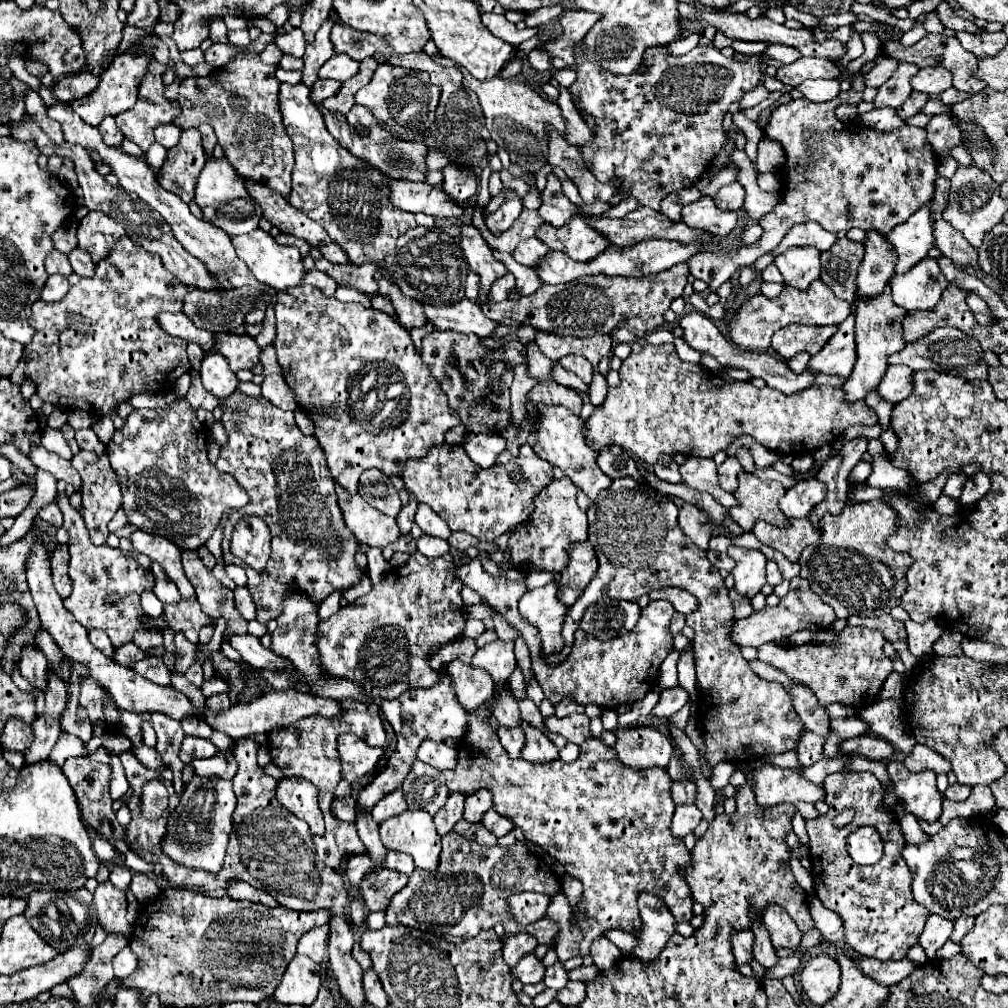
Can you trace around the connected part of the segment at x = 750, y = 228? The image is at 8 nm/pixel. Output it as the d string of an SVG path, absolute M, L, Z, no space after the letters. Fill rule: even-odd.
M749 219L747 224L748 226L746 227L742 235L742 243L744 246L756 242L763 232L762 227L759 225L758 219Z

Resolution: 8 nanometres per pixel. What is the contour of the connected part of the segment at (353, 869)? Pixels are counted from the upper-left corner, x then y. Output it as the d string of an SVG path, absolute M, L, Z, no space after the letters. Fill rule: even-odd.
M362 853L362 855L350 855L350 857L346 857L346 877L348 877L348 881L350 881L350 885L358 885L360 883L360 879L362 879L362 875L370 869L370 867L374 867L372 863L370 863L370 857L366 855L366 853Z

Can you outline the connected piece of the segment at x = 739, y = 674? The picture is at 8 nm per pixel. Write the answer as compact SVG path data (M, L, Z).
M622 477L612 481L610 489L602 491L602 495L598 495L598 499L594 499L592 507L588 509L588 541L594 545L596 555L598 555L598 571L594 575L594 579L588 583L588 587L584 589L584 593L576 599L574 605L568 607L566 619L564 619L564 629L562 629L562 637L564 637L564 649L560 653L548 655L544 663L548 663L550 667L556 667L558 663L562 663L572 649L574 643L574 633L580 625L580 619L584 615L584 611L596 603L602 597L612 597L612 599L624 599L624 601L636 601L640 595L650 593L654 589L660 587L680 587L690 591L694 597L698 597L700 607L696 611L686 615L686 625L694 629L694 663L696 663L696 677L698 677L698 687L702 693L702 705L698 709L700 713L700 729L704 733L706 739L706 747L708 747L708 761L714 767L720 761L728 761L728 763L750 763L756 761L760 757L768 757L768 755L778 755L778 753L786 753L796 749L796 741L802 733L802 721L792 705L792 697L788 695L788 691L784 689L784 685L780 683L770 683L764 679L758 679L758 675L750 669L748 661L742 657L740 647L730 643L726 639L726 635L722 635L722 627L726 627L726 623L730 623L732 617L732 601L728 597L728 589L724 585L724 579L720 575L720 571L714 571L714 565L706 559L706 553L698 547L694 547L694 543L690 543L690 539L686 539L686 535L682 535L682 531L678 531L678 509L676 505L664 497L662 493L658 493L654 487L650 487L648 483L638 483L630 477Z

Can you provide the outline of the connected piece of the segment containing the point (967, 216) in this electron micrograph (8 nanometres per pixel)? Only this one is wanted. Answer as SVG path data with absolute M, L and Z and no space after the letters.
M976 165L958 167L950 181L952 181L950 199L948 199L948 205L946 205L944 213L942 213L942 219L948 221L956 231L960 231L974 249L978 249L984 235L996 223L1002 221L1002 215L1006 213L1006 201L1000 197L998 183L994 183L992 177L986 175L986 171L978 169Z

